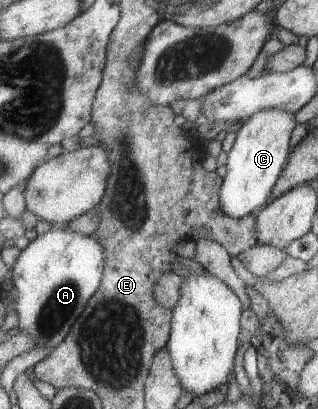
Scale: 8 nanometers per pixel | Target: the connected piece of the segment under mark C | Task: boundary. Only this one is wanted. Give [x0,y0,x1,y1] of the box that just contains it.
[219,108,297,219]

